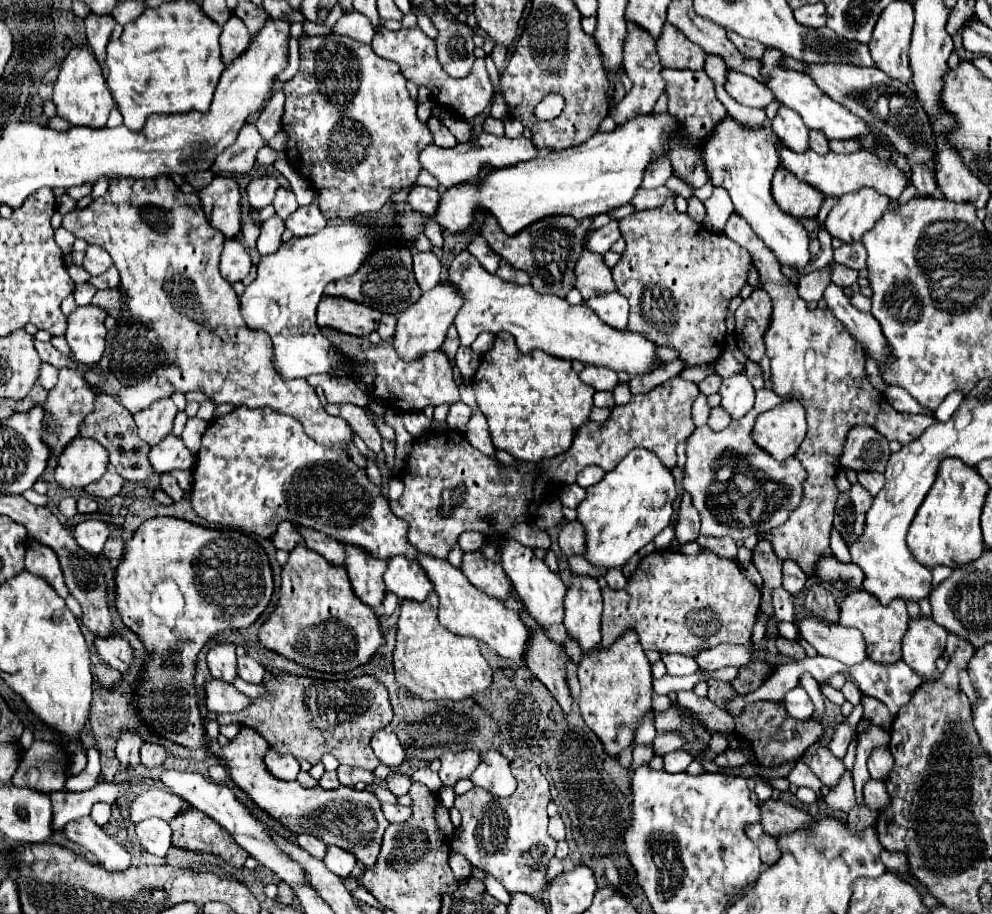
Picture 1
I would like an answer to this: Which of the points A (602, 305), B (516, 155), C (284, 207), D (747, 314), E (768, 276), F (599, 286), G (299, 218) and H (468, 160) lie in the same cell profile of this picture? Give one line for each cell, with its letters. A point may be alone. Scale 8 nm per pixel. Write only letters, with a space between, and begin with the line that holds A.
A
B H
C
D
E
F
G

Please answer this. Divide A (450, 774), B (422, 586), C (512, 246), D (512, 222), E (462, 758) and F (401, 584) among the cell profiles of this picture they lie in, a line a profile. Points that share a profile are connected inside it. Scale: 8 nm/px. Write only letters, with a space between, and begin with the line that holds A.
A E
B F
C
D

